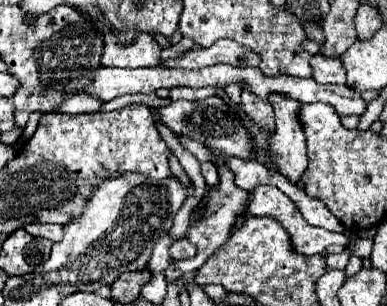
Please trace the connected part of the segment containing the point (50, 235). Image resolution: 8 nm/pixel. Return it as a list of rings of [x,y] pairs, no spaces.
[[[27,224],[25,230],[33,236],[41,236],[51,242],[59,242],[63,236],[63,226],[59,224]]]

